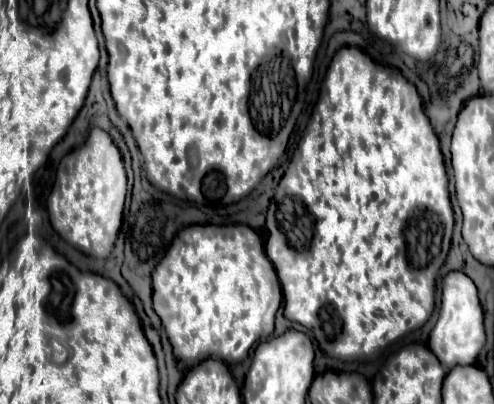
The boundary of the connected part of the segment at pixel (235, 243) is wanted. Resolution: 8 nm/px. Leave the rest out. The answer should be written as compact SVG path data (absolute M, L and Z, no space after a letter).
M190 224L176 234L172 246L152 272L154 310L162 320L174 356L186 366L204 358L218 358L226 364L242 362L260 336L274 332L274 314L282 302L282 290L272 262L264 252L262 238L246 224Z

